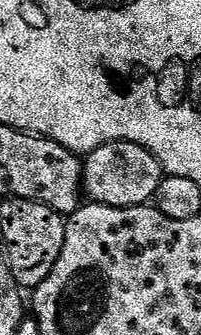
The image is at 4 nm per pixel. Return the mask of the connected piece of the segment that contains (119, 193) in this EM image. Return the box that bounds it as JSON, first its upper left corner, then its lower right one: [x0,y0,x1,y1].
[82,140,165,208]

